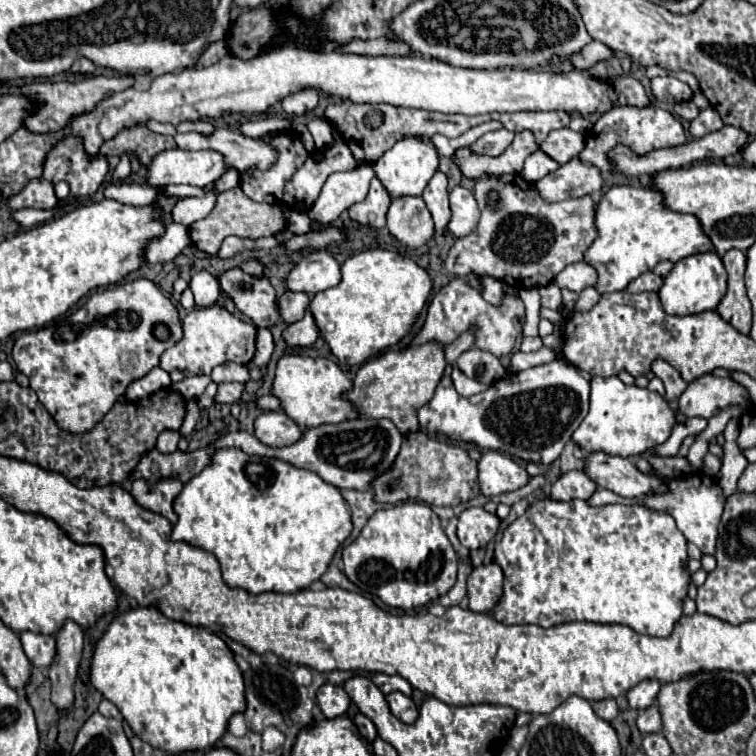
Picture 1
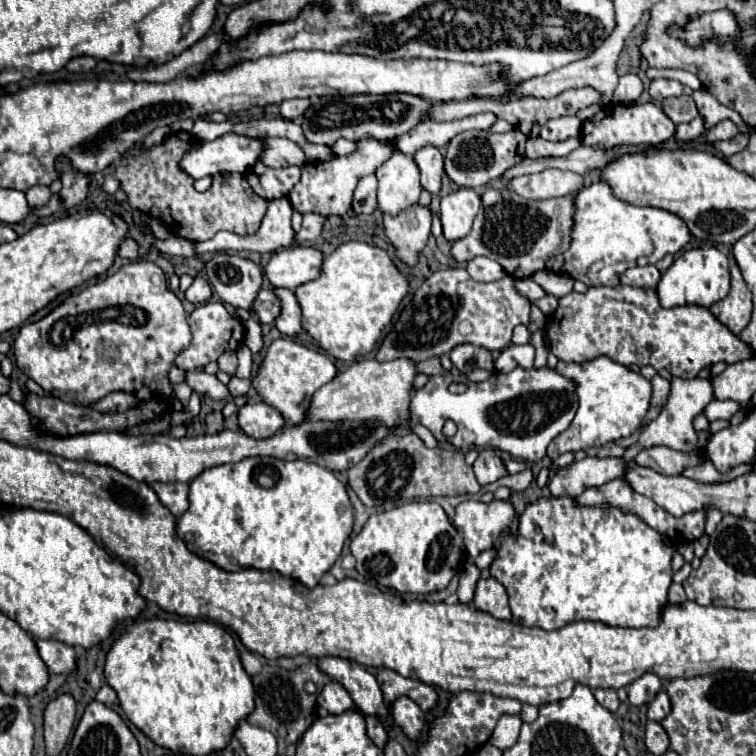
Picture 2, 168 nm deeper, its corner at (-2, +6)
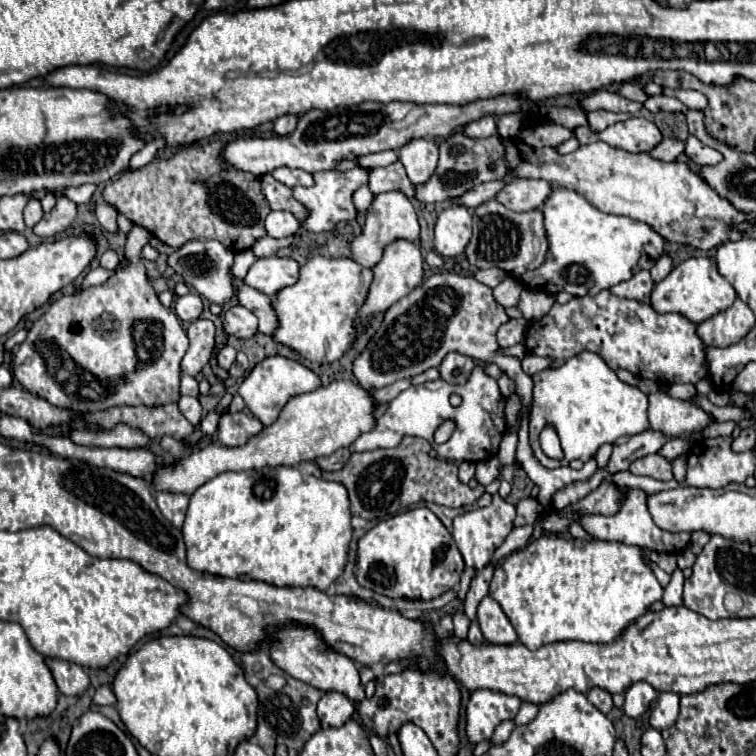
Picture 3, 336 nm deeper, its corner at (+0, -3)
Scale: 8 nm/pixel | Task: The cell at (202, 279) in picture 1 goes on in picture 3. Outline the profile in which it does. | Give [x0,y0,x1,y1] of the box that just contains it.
[175,294,203,322]

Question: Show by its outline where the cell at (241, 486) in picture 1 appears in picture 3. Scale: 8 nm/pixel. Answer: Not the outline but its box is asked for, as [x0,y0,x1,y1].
[183,466,353,590]

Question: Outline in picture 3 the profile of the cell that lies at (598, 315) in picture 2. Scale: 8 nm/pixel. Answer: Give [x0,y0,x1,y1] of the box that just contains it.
[523,290,707,384]

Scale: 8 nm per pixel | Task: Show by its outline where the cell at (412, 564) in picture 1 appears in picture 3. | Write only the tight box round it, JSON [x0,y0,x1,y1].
[357,508,463,600]

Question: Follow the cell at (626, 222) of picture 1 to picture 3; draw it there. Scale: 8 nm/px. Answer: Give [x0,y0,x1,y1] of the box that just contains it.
[519,188,659,296]

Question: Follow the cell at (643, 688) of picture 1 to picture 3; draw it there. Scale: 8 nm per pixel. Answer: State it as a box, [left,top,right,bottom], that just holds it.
[623,682,657,718]

